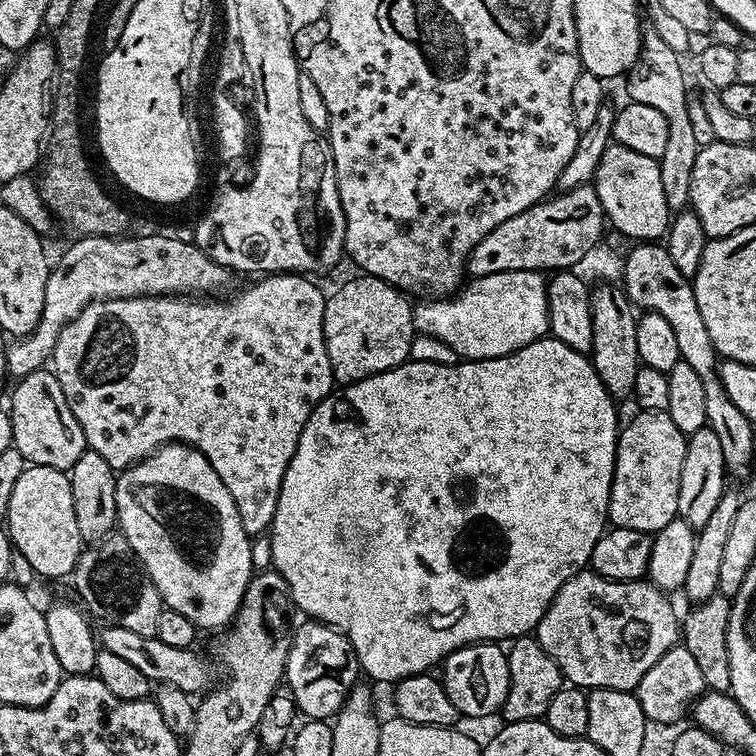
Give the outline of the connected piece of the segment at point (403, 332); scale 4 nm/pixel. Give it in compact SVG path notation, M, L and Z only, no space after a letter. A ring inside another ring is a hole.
M356 274L353 280L348 280L336 293L329 295L324 301L324 341L326 342L326 350L330 358L330 366L332 367L332 378L337 385L343 386L353 384L356 380L364 380L367 376L376 376L380 372L385 372L391 368L397 368L405 363L413 355L412 352L412 336L414 337L414 329L412 327L412 309L413 301L408 301L409 297L405 295L401 289L395 288L393 284L387 284L385 280L380 280L376 276L367 274Z

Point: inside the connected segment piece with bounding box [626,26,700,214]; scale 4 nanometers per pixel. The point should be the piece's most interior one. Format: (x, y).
(657, 79)

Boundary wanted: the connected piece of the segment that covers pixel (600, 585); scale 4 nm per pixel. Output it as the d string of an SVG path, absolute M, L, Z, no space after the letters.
M585 570L571 576L558 590L534 635L569 685L632 692L642 682L642 674L681 639L678 612L676 616L667 599L671 600L664 589L647 579L607 580Z

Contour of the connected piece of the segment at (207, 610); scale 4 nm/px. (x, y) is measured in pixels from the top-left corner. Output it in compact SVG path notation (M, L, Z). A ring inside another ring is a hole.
M168 442L156 452L151 452L145 460L123 469L116 478L116 522L119 535L130 542L167 607L190 618L190 622L194 622L200 630L220 630L231 625L246 594L246 586L254 575L253 541L242 526L242 518L238 514L238 506L234 506L234 498L230 498L230 490L226 490L214 466L210 466L198 449L190 444Z

